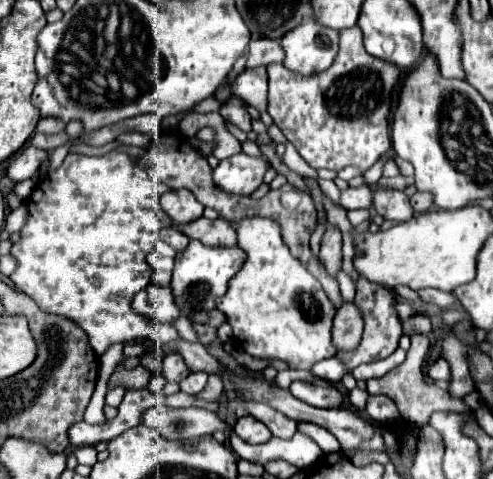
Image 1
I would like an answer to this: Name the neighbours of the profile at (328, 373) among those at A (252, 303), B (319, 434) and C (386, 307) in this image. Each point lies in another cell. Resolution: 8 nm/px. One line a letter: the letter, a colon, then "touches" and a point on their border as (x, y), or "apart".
A: touches (320, 361)
B: apart
C: touches (341, 363)

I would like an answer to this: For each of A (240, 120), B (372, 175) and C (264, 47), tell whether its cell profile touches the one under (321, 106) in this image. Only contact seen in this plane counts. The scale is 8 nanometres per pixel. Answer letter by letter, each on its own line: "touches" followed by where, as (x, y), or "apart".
A: apart
B: touches (378, 159)
C: touches (275, 62)

